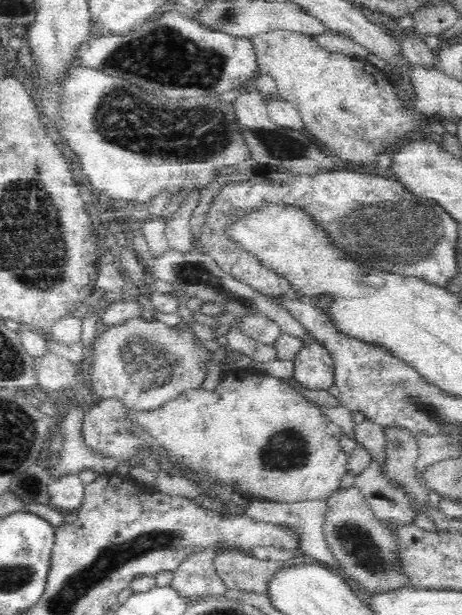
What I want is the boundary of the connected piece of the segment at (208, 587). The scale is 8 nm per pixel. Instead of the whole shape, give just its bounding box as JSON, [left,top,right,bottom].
[170,541,233,597]

